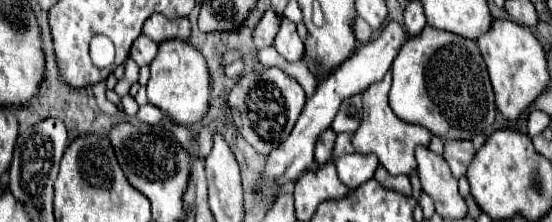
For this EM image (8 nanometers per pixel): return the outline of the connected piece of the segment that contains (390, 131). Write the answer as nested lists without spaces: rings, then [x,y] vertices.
[[[387,72],[387,76],[381,82],[371,84],[369,88],[365,88],[361,92],[363,96],[363,108],[367,110],[367,118],[363,118],[359,130],[353,134],[353,146],[357,152],[361,154],[375,154],[381,162],[381,166],[387,168],[389,174],[409,174],[415,168],[415,146],[429,144],[429,130],[425,130],[423,126],[413,126],[409,122],[401,122],[401,118],[397,118],[393,114],[393,110],[389,110],[389,102],[387,102],[387,94],[389,94],[389,86],[391,86],[391,72]]]

